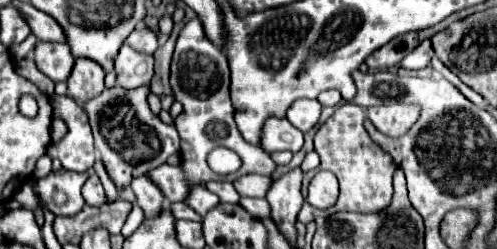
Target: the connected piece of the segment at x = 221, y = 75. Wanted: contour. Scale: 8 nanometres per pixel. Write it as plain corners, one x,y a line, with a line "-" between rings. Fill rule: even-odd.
189,20
177,38
175,52
173,52
173,62
171,62
171,88
175,100
183,104
183,112
177,116
175,126
181,136
181,166
169,166
161,164
159,168
153,168
153,172
147,172
147,178
157,184
163,192
163,196
169,202
183,202
183,194
187,192
187,182
189,184
203,184
207,180
227,180
233,182
235,178
243,174
265,174
269,176
275,170
275,162
261,150
255,148
253,144
245,142
235,126
233,120
233,108
229,100
229,66
225,56
213,46
209,40
205,40
203,26
199,20
-
225,146
233,152
239,154
241,158
241,168
233,174
215,174
211,172
207,164
207,156
213,148

